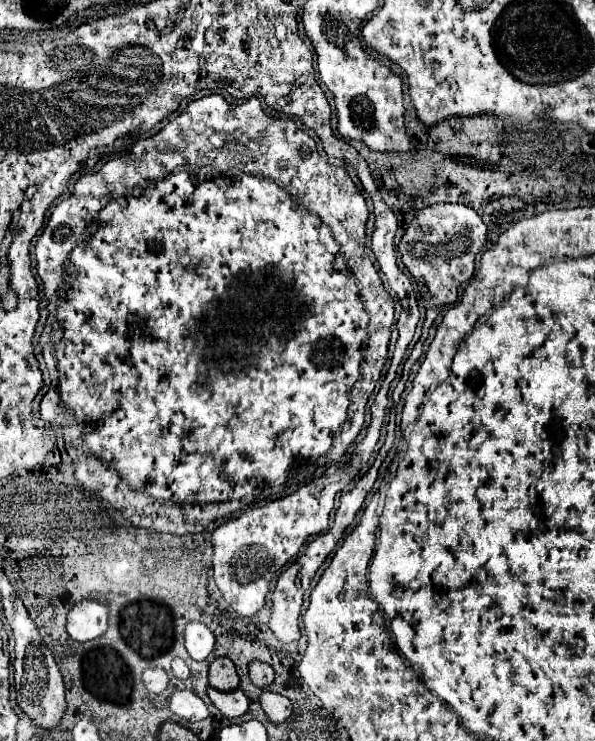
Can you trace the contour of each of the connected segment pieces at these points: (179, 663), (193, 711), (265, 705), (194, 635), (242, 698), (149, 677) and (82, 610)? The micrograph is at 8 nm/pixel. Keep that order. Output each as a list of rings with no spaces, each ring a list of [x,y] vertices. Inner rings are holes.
[[[176,658],[172,662],[172,674],[176,678],[180,678],[180,680],[188,680],[190,678],[190,668],[188,668],[188,664],[182,658]]]
[[[176,690],[170,698],[170,708],[176,716],[180,716],[186,722],[198,722],[210,716],[208,706],[194,690]]]
[[[264,692],[260,696],[260,704],[262,704],[262,710],[266,712],[266,716],[270,718],[270,722],[274,722],[274,724],[282,724],[292,714],[292,702],[282,694]]]
[[[188,622],[186,624],[186,632],[184,632],[184,640],[186,640],[186,650],[194,660],[206,660],[216,646],[216,636],[214,632],[202,624],[202,622]]]
[[[208,688],[208,696],[212,700],[212,704],[226,716],[226,718],[238,718],[242,714],[248,712],[250,700],[246,698],[246,694],[236,688],[232,692],[222,692],[216,688]]]
[[[148,668],[144,674],[142,674],[142,680],[146,684],[146,688],[154,694],[160,694],[168,688],[170,684],[170,678],[168,678],[168,672],[164,672],[162,668]]]
[[[98,600],[78,602],[70,614],[66,630],[78,642],[88,642],[106,632],[108,626],[108,606]]]

